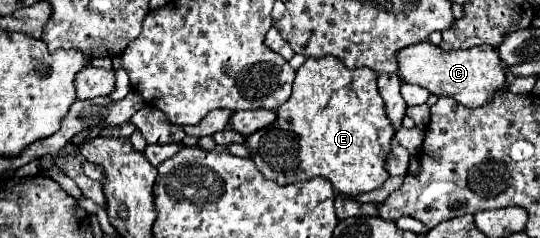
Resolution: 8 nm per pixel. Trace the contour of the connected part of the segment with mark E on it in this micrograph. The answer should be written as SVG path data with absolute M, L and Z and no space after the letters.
M338 57L306 59L296 71L290 99L276 111L276 123L246 139L252 161L264 177L288 185L320 175L332 183L334 191L348 197L380 187L388 179L384 161L394 127L388 121L376 79L378 73L372 69L348 69Z

